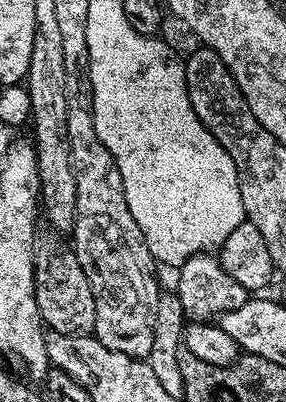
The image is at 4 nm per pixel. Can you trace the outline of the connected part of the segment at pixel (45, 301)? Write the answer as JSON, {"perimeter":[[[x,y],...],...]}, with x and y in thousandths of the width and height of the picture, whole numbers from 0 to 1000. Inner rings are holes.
{"perimeter":[[[255,619],[189,632],[119,677],[119,724],[133,749],[133,784],[175,821],[213,831],[325,833],[336,806],[336,746],[294,669],[269,652]]]}

